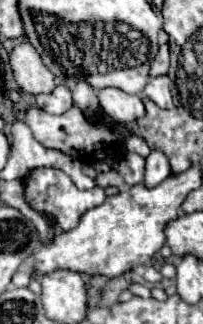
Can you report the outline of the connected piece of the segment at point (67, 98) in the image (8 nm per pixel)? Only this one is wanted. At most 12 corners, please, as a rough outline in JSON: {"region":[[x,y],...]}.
{"region":[[57,86],[39,94],[37,106],[63,114],[73,106],[69,88]]}

